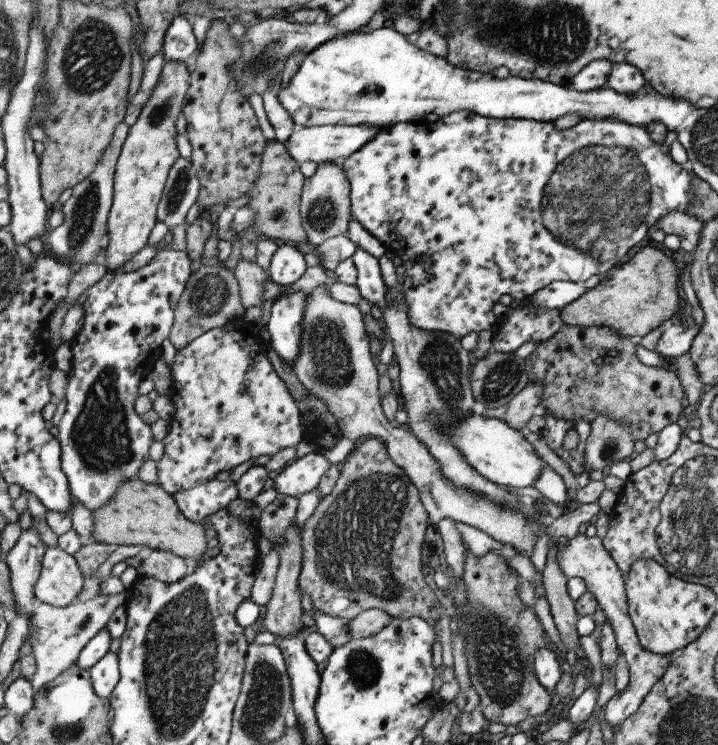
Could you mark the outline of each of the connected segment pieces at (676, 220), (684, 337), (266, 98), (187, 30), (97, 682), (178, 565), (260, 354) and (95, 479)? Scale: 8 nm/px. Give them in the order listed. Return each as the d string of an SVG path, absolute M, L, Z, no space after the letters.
M677 211L668 212L653 224L653 228L663 230L666 235L680 238L680 248L685 252L693 252L702 224L695 218Z
M666 322L664 328L657 342L655 352L665 356L665 358L677 358L684 352L688 352L691 341L700 329L693 322L687 326Z
M277 83L267 89L261 96L269 125L274 129L274 138L286 144L299 127L294 123L289 112L279 102L278 92L281 89L281 85Z
M177 15L168 28L163 52L167 61L186 61L199 48L191 16Z
M109 651L90 672L96 693L110 699L122 677L119 654Z
M152 549L151 554L137 568L138 576L154 578L167 584L184 579L188 573L187 562L182 556L159 549Z
M243 317L231 319L225 326L211 329L176 351L172 362L172 388L168 396L175 410L169 434L163 441L164 453L157 462L158 484L170 495L212 481L219 472L229 471L259 455L274 457L286 448L299 446L299 442L307 436L300 406L269 362L266 345L256 331Z
M162 250L156 253L144 267L128 273L121 272L120 274L114 273L113 271L107 271L100 281L97 281L92 287L87 289L87 300L82 306L84 310L84 324L76 335L75 340L71 342L72 352L69 355L71 367L69 369L70 381L66 396L66 413L64 414L62 421L58 424L60 434L57 437L61 441L63 467L64 471L68 474L72 494L83 502L92 513L98 511L101 507L104 507L105 502L111 500L111 498L115 496L115 492L119 490L119 486L123 484L123 480L139 477L141 465L144 463L145 459L149 459L149 448L151 448L151 442L155 440L155 438L152 426L149 426L142 419L141 414L138 413L136 409L136 402L140 395L140 384L146 376L153 373L156 364L162 360L163 342L165 342L167 338L170 338L175 322L177 305L187 288L187 281L191 278L193 273L193 260L192 258L189 258L189 254L187 254L185 250Z

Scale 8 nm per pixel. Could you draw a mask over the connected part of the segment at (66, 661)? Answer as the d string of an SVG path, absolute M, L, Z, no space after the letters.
M125 590L118 595L97 595L88 601L75 602L67 608L54 607L37 602L32 613L30 642L32 654L38 664L37 672L31 679L36 692L46 684L51 684L62 672L78 662L87 643L107 627L115 611L127 602Z

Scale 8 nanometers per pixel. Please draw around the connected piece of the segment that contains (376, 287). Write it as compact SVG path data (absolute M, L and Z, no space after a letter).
M358 248L353 256L358 268L358 287L363 298L381 312L388 308L389 287L382 275L380 260Z

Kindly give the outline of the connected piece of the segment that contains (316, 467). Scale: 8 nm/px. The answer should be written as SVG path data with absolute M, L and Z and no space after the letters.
M319 452L301 457L272 477L271 486L278 493L300 497L315 490L332 464Z

